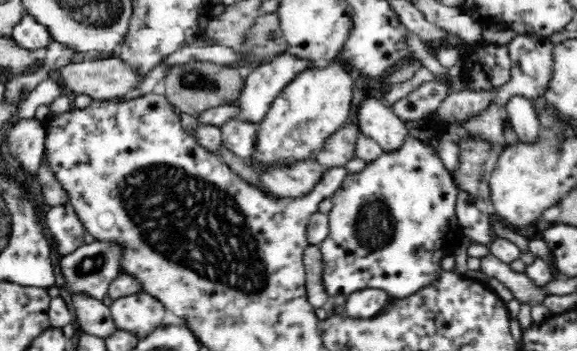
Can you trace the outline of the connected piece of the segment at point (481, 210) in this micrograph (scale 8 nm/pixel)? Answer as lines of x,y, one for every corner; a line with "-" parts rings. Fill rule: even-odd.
461,140
458,144
461,149
461,152
459,152
459,168
452,175
458,188
456,204
458,223
463,234
473,243
489,246
492,242
491,216
495,214
495,207
493,207
493,201
490,197
488,182
504,144
490,146
490,144
480,140

